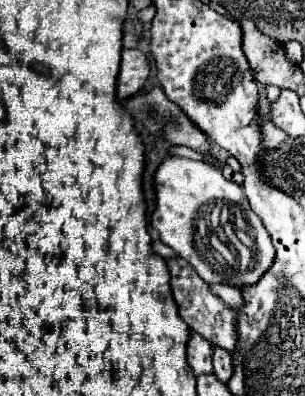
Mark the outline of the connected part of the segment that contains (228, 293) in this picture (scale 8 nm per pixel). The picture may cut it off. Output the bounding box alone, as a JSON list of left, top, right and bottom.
[211,283,243,308]

